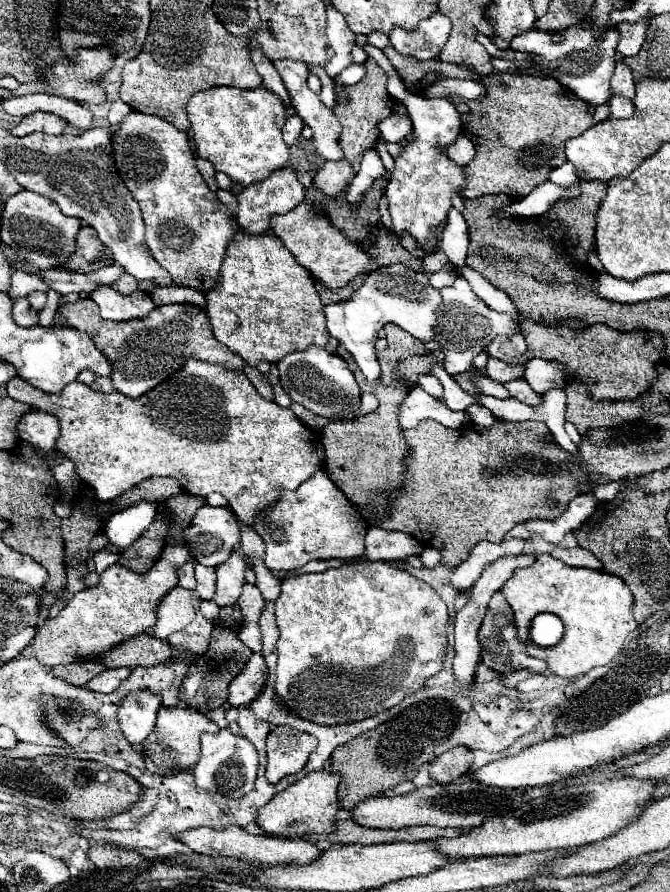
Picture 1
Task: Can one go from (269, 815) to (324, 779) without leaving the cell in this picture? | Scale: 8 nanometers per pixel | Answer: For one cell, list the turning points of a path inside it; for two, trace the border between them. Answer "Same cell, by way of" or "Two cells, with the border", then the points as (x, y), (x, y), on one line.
Same cell, by way of (280, 815)

